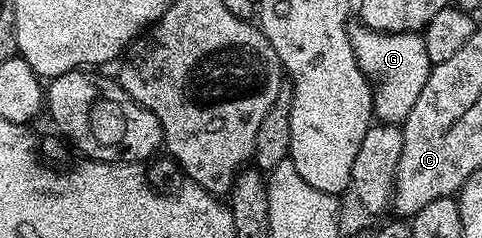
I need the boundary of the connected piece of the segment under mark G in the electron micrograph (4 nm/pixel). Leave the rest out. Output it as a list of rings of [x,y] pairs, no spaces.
[[[364,27],[354,28],[349,35],[355,59],[366,77],[375,86],[373,91],[373,115],[378,122],[401,125],[407,119],[423,83],[427,83],[431,68],[427,59],[424,36],[417,33],[380,33]]]

